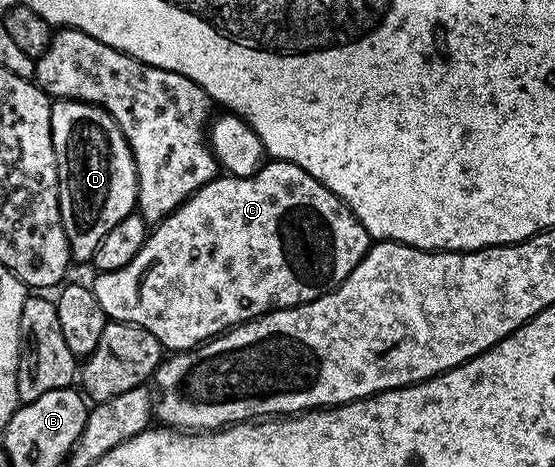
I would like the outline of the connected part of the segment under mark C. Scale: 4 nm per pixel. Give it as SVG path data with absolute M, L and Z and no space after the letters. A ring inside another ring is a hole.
M271 160L260 166L259 171L253 176L244 178L216 176L212 182L205 183L196 194L186 198L172 214L168 214L148 233L141 252L137 252L137 256L133 256L133 260L129 260L125 268L117 268L113 272L96 273L95 282L90 283L90 288L97 296L97 304L101 304L101 308L107 313L110 321L137 324L145 328L145 332L153 332L153 336L157 336L157 340L163 345L164 351L182 352L194 350L196 346L202 346L204 342L218 338L219 335L234 330L236 326L242 326L245 322L251 322L262 314L269 314L272 310L300 306L325 296L330 290L336 290L347 279L349 272L357 268L357 264L367 255L367 249L372 244L371 235L359 223L355 213L326 184L309 176L309 172L305 172L297 164Z

